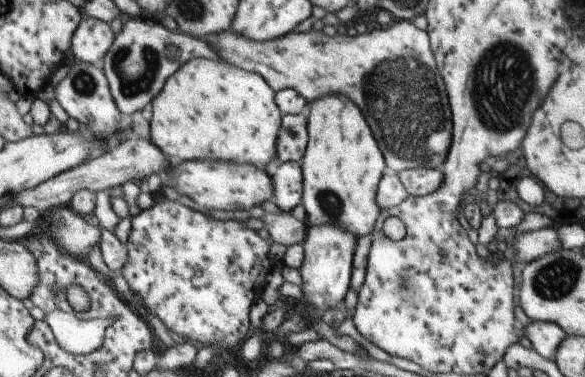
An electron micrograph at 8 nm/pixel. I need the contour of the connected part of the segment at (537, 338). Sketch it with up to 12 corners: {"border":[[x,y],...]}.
{"border":[[532,321],[523,327],[530,348],[546,360],[567,334],[556,324]]}

